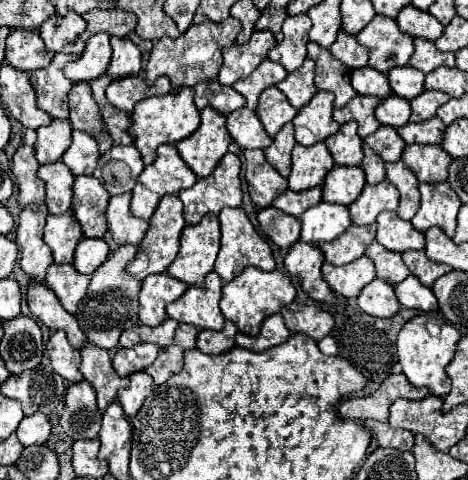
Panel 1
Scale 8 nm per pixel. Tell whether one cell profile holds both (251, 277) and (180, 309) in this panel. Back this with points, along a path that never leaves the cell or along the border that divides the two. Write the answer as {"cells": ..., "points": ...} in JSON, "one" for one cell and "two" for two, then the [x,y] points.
{"cells":"two","points":[[224,283],[220,307],[221,312],[223,312],[223,316],[225,316],[226,320]]}

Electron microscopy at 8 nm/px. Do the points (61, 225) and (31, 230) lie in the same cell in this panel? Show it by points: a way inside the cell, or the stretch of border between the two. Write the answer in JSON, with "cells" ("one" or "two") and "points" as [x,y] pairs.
{"cells":"two","points":[[49,214],[46,219],[44,233],[42,233],[42,239],[45,241],[45,244],[49,246],[50,251],[52,252],[54,263]]}

